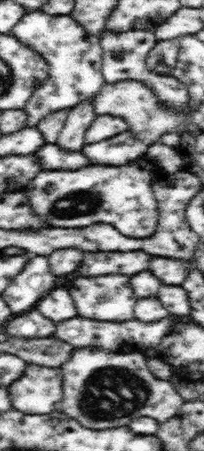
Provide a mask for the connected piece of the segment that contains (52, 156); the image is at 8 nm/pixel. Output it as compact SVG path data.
M46 142L36 154L39 154L38 160L45 170L78 170L92 166L92 162L87 161L81 152L63 150L57 143Z

